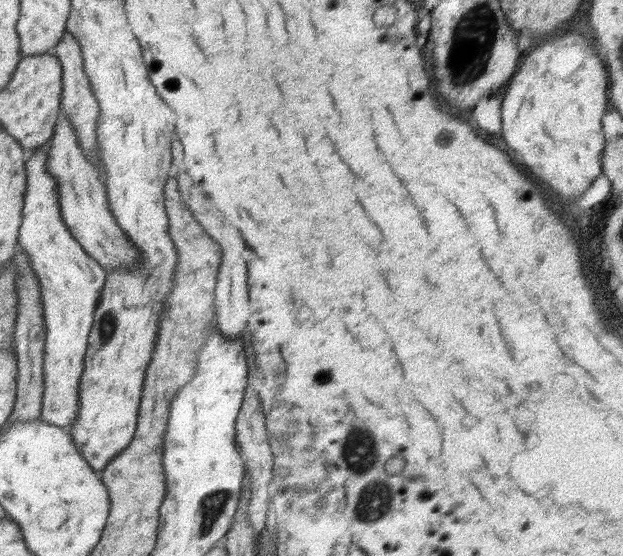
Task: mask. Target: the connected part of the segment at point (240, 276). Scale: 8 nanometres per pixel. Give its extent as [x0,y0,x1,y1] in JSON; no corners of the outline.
[191,213,253,340]

